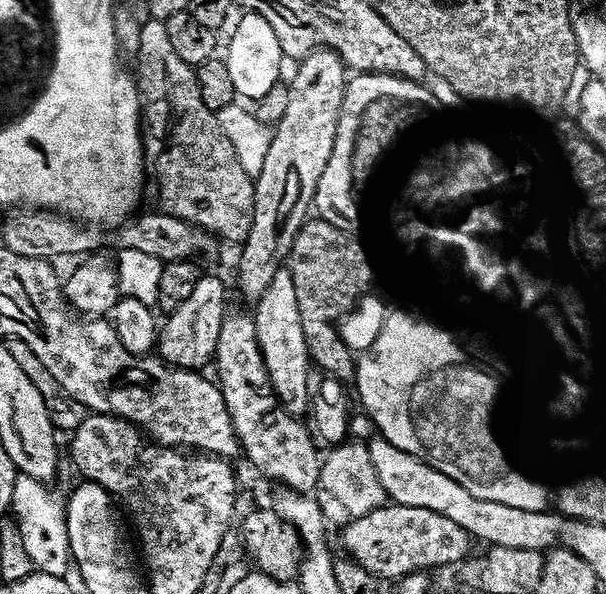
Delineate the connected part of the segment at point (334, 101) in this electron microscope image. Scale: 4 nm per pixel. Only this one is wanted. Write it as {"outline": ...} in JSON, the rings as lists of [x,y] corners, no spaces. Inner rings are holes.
{"outline":[[[314,50],[297,66],[294,79],[288,82],[288,108],[273,127],[264,168],[260,168],[254,178],[252,224],[240,246],[238,290],[249,304],[257,304],[262,299],[272,276],[283,269],[296,232],[311,213],[318,181],[324,176],[324,164],[328,164],[328,156],[332,156],[336,124],[346,91],[348,70],[335,50]]]}

